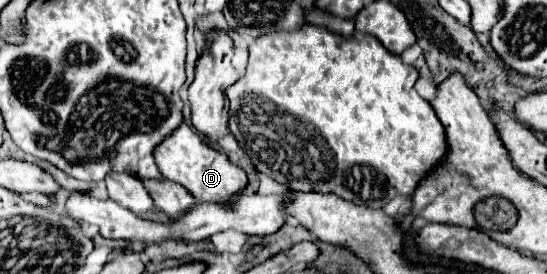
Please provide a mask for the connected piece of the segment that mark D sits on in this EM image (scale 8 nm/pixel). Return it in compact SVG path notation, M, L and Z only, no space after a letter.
M185 122L155 146L153 156L161 176L185 186L199 202L225 202L229 196L239 194L247 184L245 172L239 166L231 164L227 156L211 150Z

